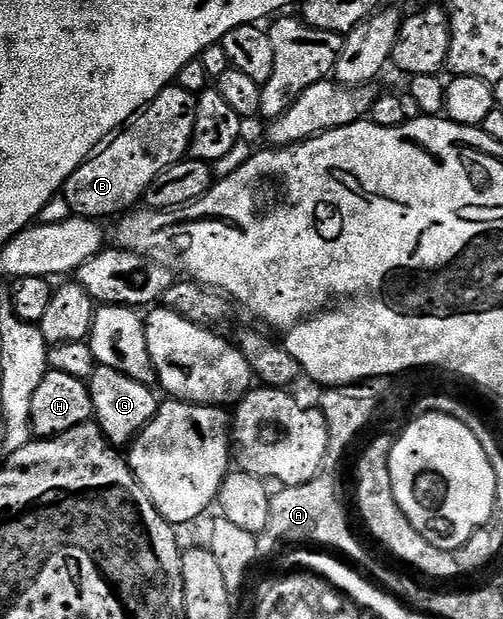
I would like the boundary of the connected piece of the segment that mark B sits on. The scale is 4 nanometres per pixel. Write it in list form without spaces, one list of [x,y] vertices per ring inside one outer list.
[[[164,88],[127,127],[117,131],[103,147],[84,160],[62,189],[72,216],[104,222],[107,216],[119,217],[135,209],[135,204],[145,199],[150,182],[189,155],[197,99],[197,93],[185,88]]]

